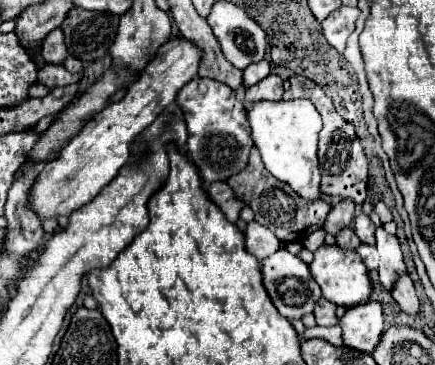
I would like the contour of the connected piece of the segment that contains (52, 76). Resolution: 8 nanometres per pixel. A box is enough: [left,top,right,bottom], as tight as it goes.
[37,64,83,88]

